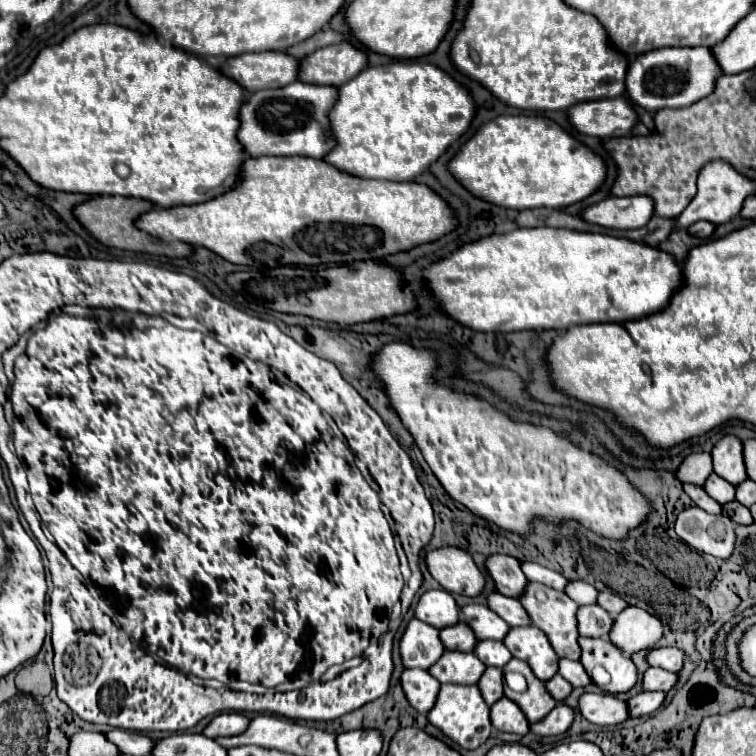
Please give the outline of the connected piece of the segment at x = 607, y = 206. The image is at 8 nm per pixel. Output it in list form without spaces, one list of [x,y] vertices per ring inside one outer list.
[[[607,197],[581,211],[581,219],[605,229],[639,229],[653,215],[649,197]]]

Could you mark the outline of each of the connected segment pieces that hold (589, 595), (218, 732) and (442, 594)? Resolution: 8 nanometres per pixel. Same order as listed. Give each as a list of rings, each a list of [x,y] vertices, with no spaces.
[[[569,581],[565,585],[565,593],[577,603],[577,605],[593,605],[597,589],[585,581]]]
[[[221,713],[221,715],[213,717],[213,721],[201,733],[209,739],[239,735],[241,731],[247,729],[247,723],[249,723],[249,719],[241,713]]]
[[[443,589],[427,591],[419,597],[419,603],[415,607],[415,617],[435,629],[443,629],[459,621],[459,607],[455,605],[451,593]]]

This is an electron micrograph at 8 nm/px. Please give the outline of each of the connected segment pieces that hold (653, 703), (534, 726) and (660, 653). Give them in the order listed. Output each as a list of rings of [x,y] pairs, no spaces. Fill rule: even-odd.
[[[639,693],[627,701],[629,717],[643,717],[653,713],[665,701],[665,693]]]
[[[557,703],[553,707],[553,711],[549,711],[543,719],[539,719],[537,723],[531,723],[531,733],[535,735],[543,735],[543,737],[549,737],[549,735],[561,735],[565,733],[571,723],[573,723],[573,715],[575,711],[569,709],[567,705],[563,703]]]
[[[659,647],[659,649],[649,651],[647,657],[645,657],[645,661],[651,667],[661,667],[661,669],[679,673],[679,669],[681,669],[681,665],[685,661],[685,655],[683,655],[683,651],[679,651],[675,647]]]

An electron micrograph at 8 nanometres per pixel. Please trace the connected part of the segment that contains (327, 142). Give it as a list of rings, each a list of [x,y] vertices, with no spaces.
[[[295,81],[279,89],[261,89],[251,93],[239,109],[237,139],[251,157],[275,155],[275,157],[315,157],[321,159],[335,139],[329,127],[329,109],[335,105],[337,89],[329,85],[305,85]]]

